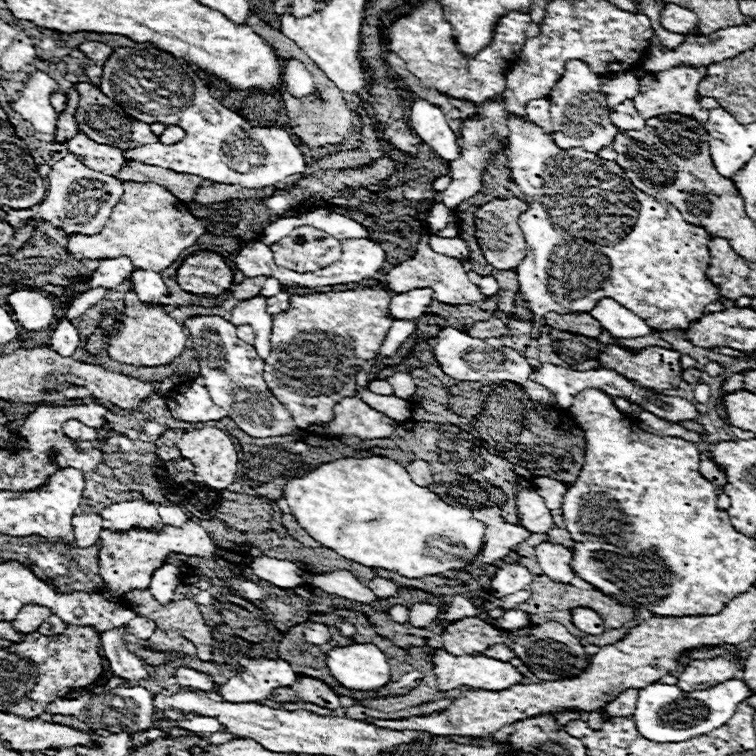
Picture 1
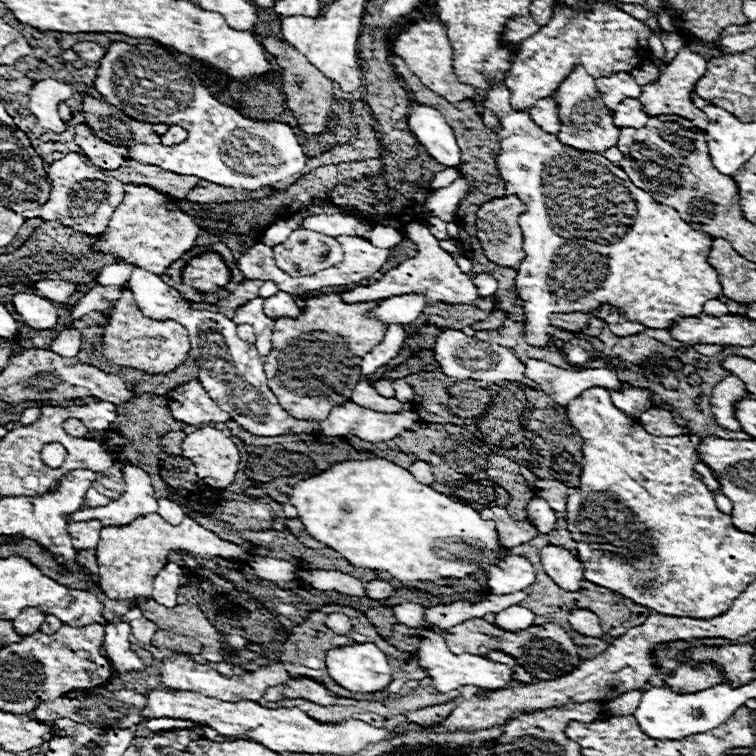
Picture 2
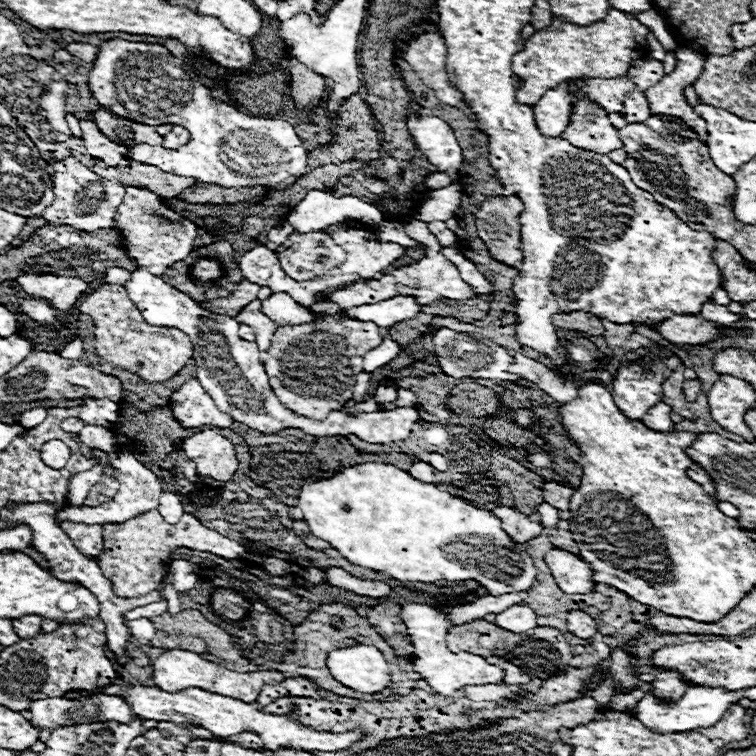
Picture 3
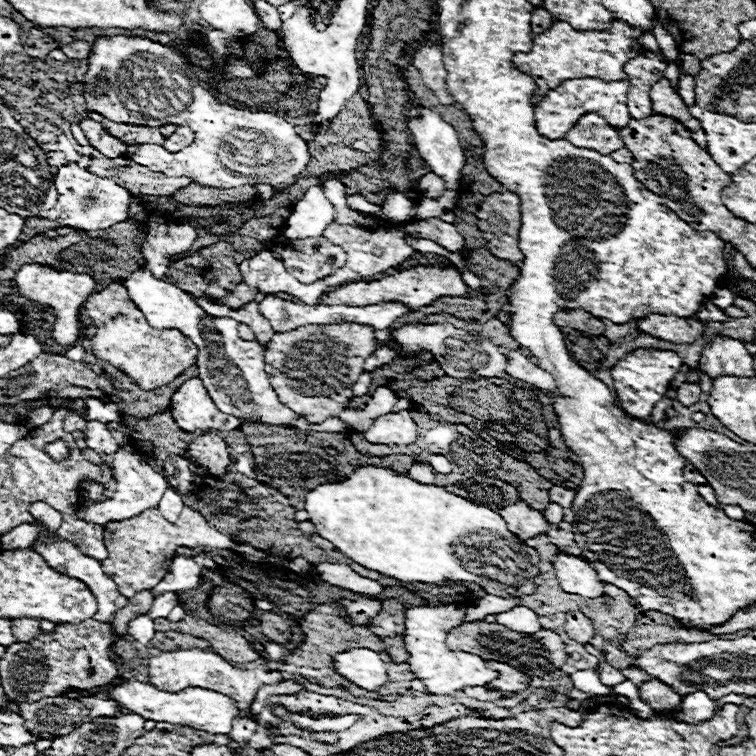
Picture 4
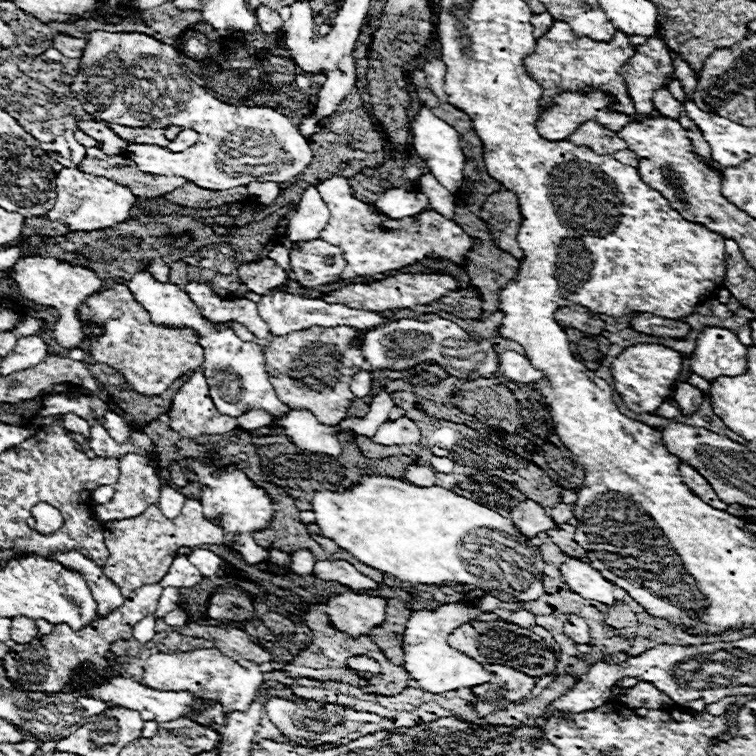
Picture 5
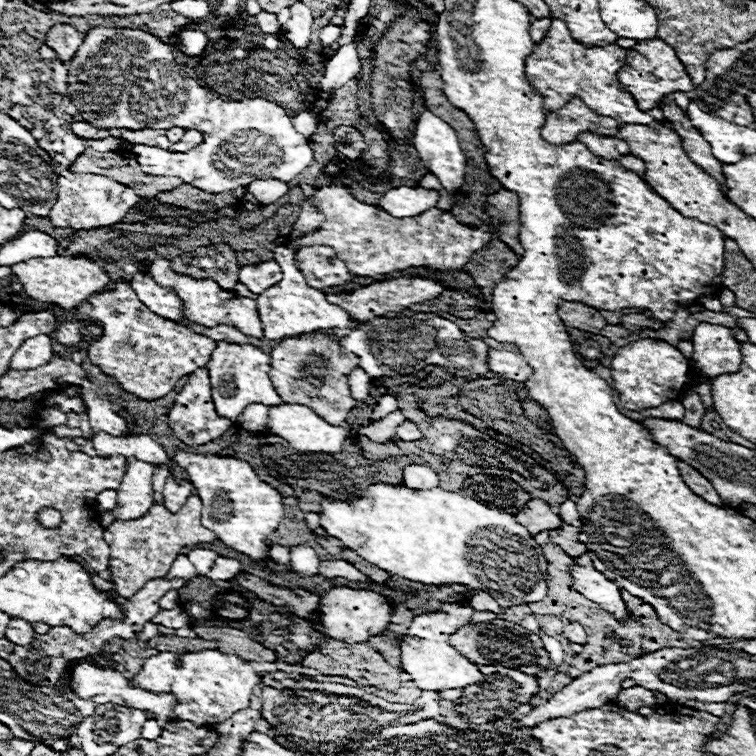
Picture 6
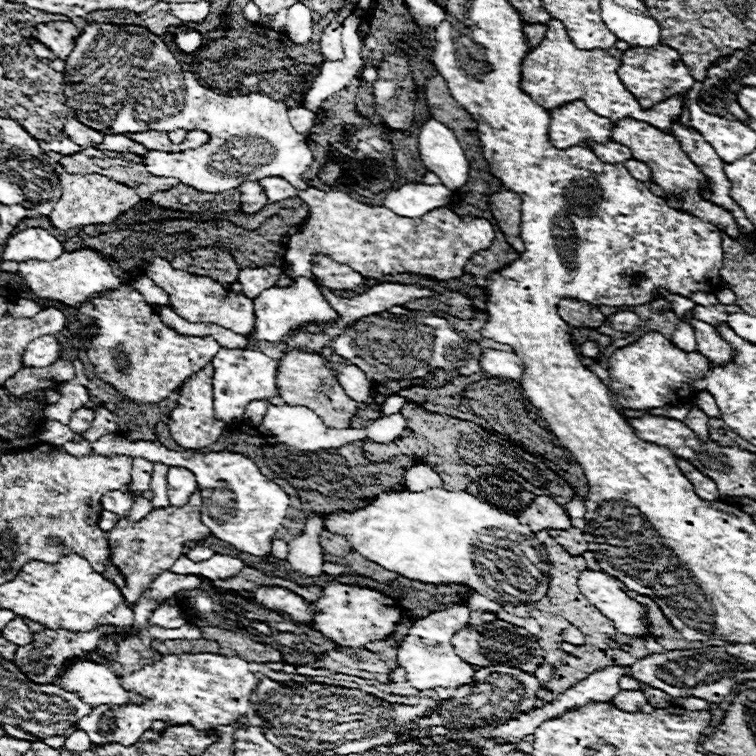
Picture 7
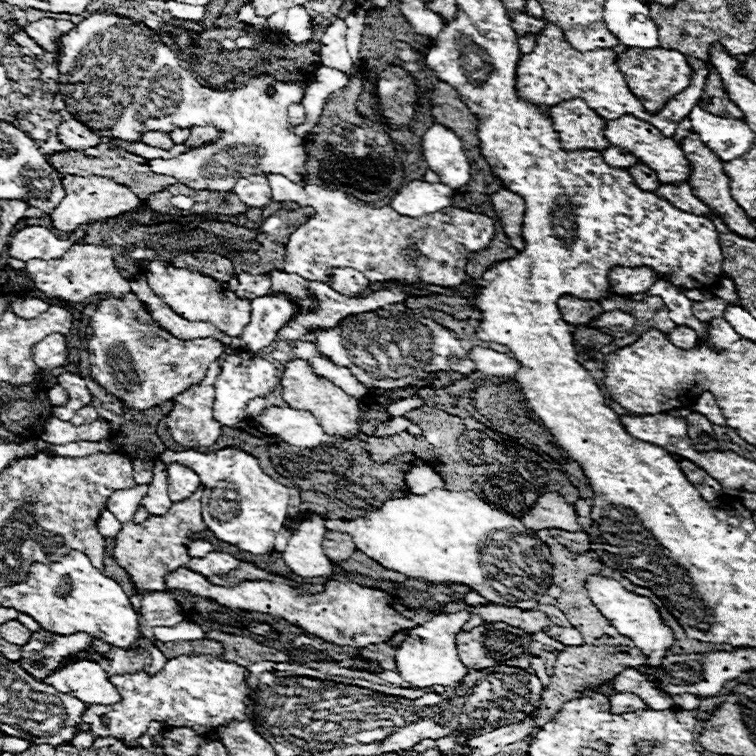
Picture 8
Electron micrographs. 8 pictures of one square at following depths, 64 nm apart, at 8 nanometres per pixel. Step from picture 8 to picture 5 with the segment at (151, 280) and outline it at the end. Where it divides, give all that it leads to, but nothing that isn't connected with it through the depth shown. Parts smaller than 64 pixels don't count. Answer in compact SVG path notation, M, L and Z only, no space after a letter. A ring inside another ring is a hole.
M157 258L150 262L148 272L154 276L154 280L168 282L168 278L170 278L170 268L161 258ZM188 283L183 290L188 293L190 300L198 306L200 314L212 322L238 322L246 326L256 338L268 338L268 324L258 316L256 302L248 298L228 298L216 294L208 284Z

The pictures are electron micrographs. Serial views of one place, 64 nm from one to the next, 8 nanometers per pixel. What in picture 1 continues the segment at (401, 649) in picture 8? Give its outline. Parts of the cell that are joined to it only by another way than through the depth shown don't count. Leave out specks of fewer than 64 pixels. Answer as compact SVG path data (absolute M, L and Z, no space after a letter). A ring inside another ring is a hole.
M396 604L396 606L392 606L392 608L388 610L388 614L390 614L390 618L392 618L394 622L408 622L408 606L406 606L406 604ZM434 648L432 652L428 652L430 662L434 664L434 676L438 682L438 690L446 692L458 686L468 686L468 688L480 688L480 690L506 690L514 684L524 682L524 676L518 674L518 670L512 664L494 660L494 658L486 658L486 656L472 656L472 654L462 654L462 656L454 656L450 652L446 652L444 648Z

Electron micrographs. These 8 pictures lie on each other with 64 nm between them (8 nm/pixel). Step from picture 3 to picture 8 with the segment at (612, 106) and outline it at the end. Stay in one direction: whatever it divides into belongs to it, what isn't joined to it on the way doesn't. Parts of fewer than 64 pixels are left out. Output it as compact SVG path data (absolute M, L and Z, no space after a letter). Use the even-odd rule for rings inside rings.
M580 98L564 100L556 106L552 106L552 122L558 136L562 136L562 148L566 150L606 150L610 144L606 144L606 138L602 136L602 128L606 124L604 118L600 118L588 104Z

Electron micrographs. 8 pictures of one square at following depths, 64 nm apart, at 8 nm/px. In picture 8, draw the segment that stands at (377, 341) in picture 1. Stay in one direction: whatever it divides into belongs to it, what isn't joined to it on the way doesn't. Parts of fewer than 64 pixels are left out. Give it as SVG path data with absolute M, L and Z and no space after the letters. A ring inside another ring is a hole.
M296 358L296 360L288 362L288 366L284 368L282 386L284 386L282 394L284 394L284 400L288 402L288 406L312 412L314 418L318 420L318 424L324 428L324 432L328 436L334 436L334 438L346 436L348 438L348 436L358 436L360 434L360 426L358 426L360 402L356 398L348 396L342 388L338 388L330 380L316 376L306 360Z

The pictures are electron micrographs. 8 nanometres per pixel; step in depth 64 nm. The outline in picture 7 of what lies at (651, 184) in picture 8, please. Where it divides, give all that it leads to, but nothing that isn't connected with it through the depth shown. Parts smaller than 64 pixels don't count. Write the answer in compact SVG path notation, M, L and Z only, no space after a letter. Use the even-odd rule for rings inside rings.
M630 160L630 164L624 164L626 168L628 168L628 172L636 178L636 180L640 180L640 182L644 182L644 184L652 184L652 174L650 174L650 170L646 168L646 164L642 164L642 162L638 162L638 160Z

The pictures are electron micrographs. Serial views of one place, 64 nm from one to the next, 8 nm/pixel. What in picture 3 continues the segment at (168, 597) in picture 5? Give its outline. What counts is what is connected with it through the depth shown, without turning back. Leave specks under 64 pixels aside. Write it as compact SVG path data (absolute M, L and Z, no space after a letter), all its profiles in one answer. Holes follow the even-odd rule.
M162 600L146 606L137 607L124 615L124 620L134 620L142 617L151 618L168 610L167 602Z

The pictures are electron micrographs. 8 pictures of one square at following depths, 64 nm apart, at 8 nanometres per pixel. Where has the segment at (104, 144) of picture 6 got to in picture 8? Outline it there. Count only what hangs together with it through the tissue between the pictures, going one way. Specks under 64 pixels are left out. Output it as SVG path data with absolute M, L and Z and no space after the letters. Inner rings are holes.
M110 138L112 144L115 146L124 149L130 153L139 155L145 159L154 159L154 158L172 158L174 156L178 156L178 154L182 154L182 152L188 152L188 150L194 150L194 146L184 146L184 144L174 144L174 148L170 148L170 150L165 151L162 149L154 148L144 144L143 142L126 142L124 140L118 140L114 138Z

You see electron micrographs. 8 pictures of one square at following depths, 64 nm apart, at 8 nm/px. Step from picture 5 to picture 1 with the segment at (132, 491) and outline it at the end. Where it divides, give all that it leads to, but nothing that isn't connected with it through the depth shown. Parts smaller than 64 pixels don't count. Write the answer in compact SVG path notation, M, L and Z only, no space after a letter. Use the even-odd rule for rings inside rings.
M146 498L112 504L104 508L100 516L102 516L102 528L108 528L112 532L126 532L126 528L162 526L156 506Z

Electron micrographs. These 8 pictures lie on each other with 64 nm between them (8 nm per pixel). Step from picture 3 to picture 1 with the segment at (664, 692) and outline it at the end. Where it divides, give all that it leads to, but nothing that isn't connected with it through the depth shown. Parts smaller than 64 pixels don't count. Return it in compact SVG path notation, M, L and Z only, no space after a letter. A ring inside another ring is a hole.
M728 654L724 658L714 660L690 660L686 668L678 676L678 686L684 692L706 690L722 680L734 678L734 674L742 668L742 658L738 654Z

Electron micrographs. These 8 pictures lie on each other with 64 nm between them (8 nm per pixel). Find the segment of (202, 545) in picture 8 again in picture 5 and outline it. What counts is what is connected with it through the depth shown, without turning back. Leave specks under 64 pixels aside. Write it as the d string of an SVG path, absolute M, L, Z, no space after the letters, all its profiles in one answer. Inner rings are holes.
M196 548L192 554L188 554L188 560L200 570L202 576L210 578L218 568L220 568L220 556L216 556L214 552L210 550L204 550L204 548Z

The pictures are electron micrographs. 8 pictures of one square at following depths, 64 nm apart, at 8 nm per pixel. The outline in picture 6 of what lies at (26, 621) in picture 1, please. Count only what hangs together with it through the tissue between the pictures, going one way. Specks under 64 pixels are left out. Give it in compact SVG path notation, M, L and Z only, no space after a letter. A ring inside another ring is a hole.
M12 618L8 628L6 628L6 640L18 644L18 646L26 646L34 640L34 628L30 622L22 620L22 618Z

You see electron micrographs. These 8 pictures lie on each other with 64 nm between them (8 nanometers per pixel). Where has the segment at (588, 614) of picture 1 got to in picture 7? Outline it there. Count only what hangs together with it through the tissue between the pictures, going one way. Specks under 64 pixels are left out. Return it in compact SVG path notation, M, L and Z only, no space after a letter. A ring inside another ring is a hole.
M570 626L570 628L562 630L562 640L568 642L568 644L574 644L574 646L582 646L584 644L584 634L576 626Z

